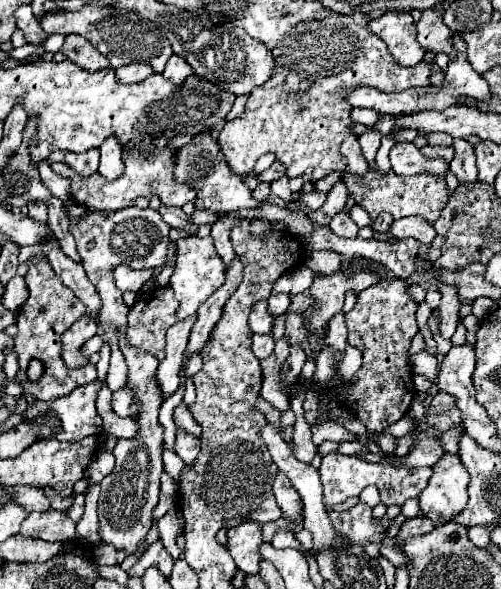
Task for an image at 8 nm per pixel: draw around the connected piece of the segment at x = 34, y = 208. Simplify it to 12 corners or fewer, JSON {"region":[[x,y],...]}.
{"region":[[27,202],[29,218],[47,220],[45,202]]}

